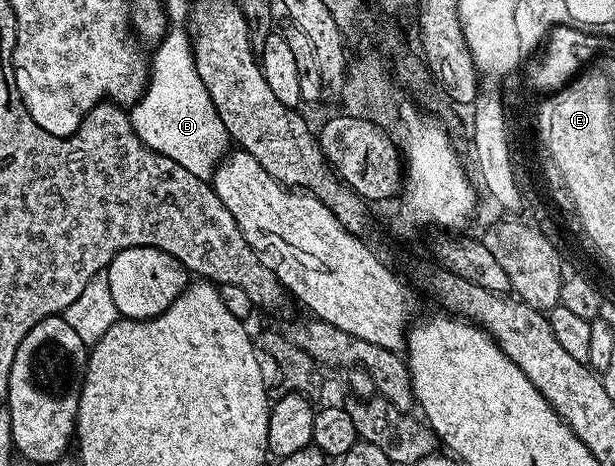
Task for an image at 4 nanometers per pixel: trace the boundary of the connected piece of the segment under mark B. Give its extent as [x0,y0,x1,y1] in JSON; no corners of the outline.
[128,21,231,179]

